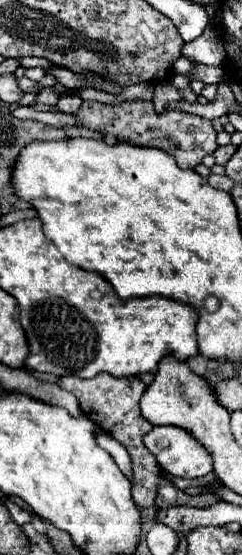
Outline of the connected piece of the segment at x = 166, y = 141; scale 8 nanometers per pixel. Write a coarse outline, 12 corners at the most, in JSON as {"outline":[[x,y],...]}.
{"outline":[[83,101],[77,123],[163,149],[183,169],[219,147],[209,119],[153,101]]}

